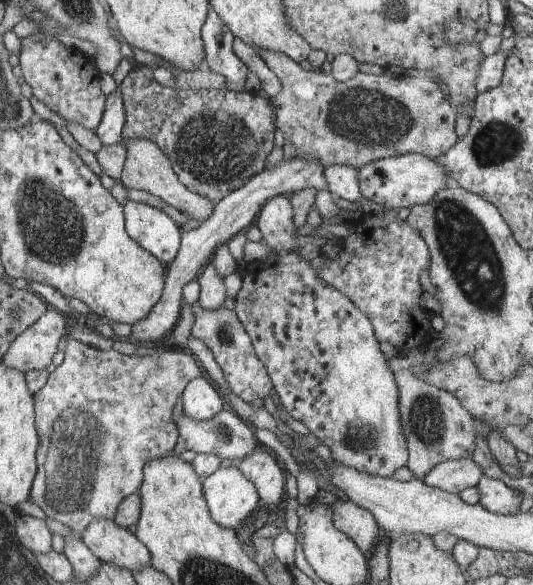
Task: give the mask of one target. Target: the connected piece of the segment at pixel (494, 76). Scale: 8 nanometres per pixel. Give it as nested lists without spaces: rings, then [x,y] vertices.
[[[516,35],[502,38],[499,50],[483,59],[480,63],[480,74],[477,80],[479,92],[490,90],[500,84],[506,57],[514,47]]]

